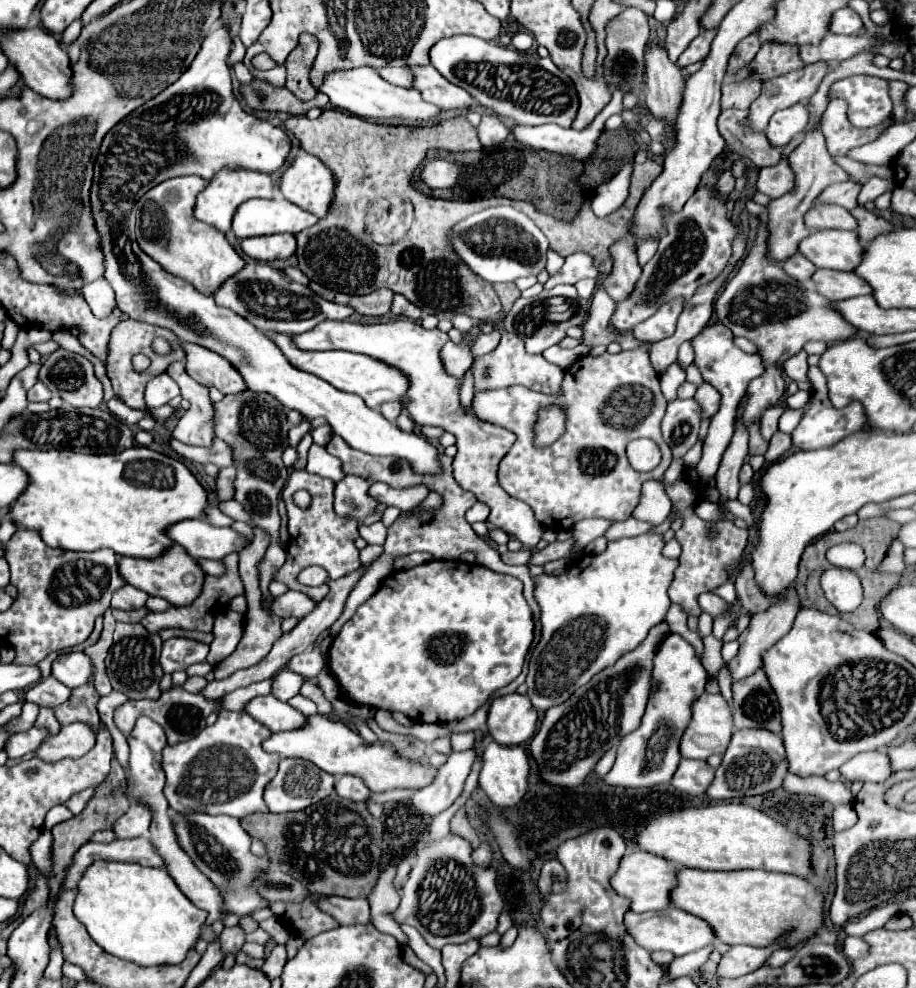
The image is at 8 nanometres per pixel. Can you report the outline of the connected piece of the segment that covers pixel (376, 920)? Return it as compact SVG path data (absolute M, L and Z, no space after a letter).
M387 864L383 874L379 876L373 892L367 898L371 904L371 924L377 930L397 938L403 946L407 946L407 936L401 932L399 924L393 920L393 910L399 906L399 900L401 900L401 896L395 892L395 888L391 884L393 876L395 876L395 866Z

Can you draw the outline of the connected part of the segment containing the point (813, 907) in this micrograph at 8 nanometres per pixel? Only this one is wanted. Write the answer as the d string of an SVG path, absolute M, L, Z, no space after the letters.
M679 868L675 874L675 880L677 884L669 894L671 906L705 920L713 928L715 938L729 946L735 946L735 944L769 946L777 942L777 938L781 938L785 930L791 932L789 944L801 944L809 940L815 934L815 930L821 926L823 898L819 890L811 882L795 874L781 874L781 872L767 872L767 870L707 872L707 870L697 870L697 868Z

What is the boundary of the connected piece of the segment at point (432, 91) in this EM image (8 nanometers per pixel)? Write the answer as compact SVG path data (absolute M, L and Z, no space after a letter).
M431 64L429 66L409 66L413 74L413 88L417 88L423 100L437 104L443 110L469 110L477 106L471 94L451 82L447 82Z

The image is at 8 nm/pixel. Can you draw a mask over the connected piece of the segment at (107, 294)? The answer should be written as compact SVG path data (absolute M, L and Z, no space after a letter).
M99 278L83 288L83 296L87 304L91 306L91 312L97 318L105 318L105 314L111 314L111 310L117 306L115 304L115 294L113 288L107 284L105 278Z

